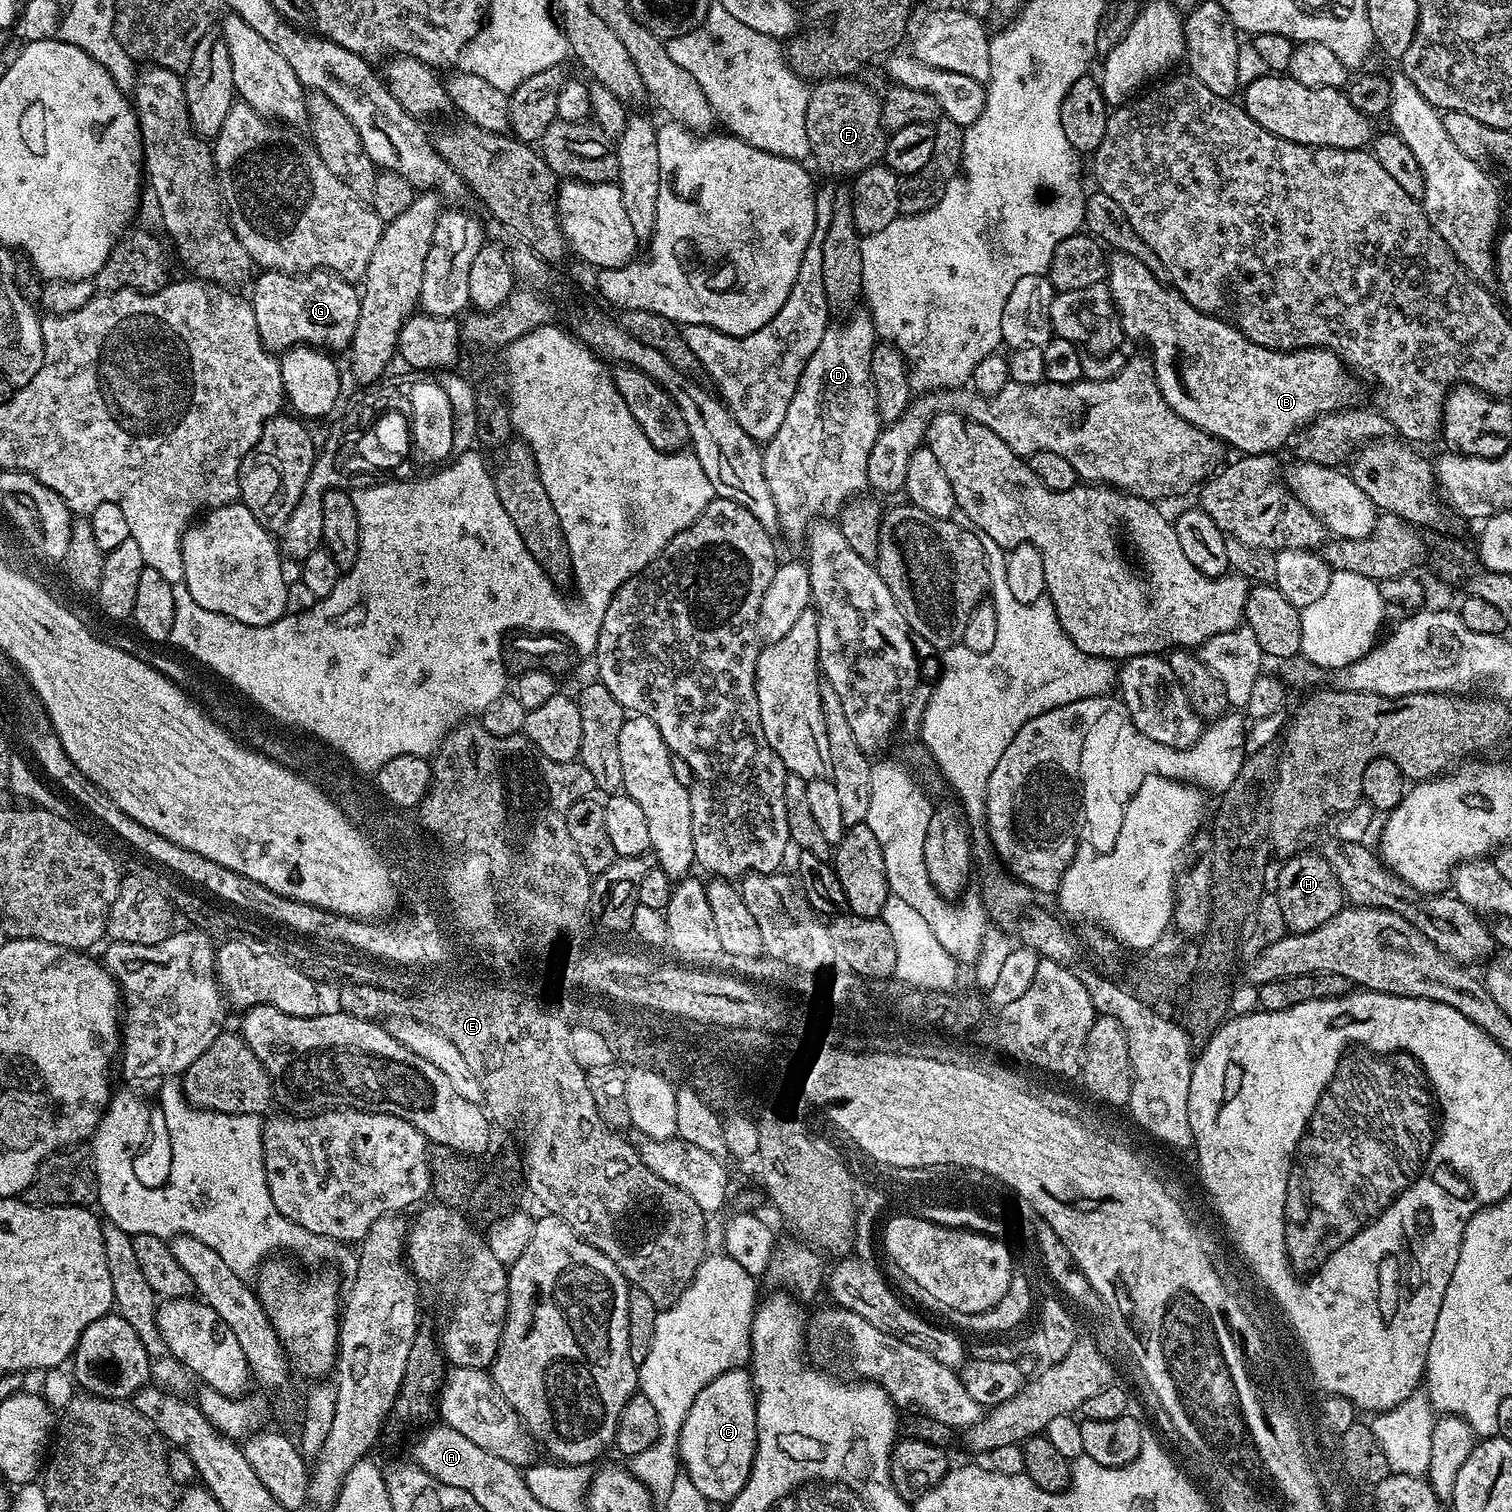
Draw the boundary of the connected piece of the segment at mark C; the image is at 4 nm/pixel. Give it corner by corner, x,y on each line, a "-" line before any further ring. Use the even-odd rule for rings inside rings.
740,1371
715,1376
694,1398
678,1433
678,1460
683,1471
708,1501
721,1506
748,1485
756,1457
756,1392
751,1375

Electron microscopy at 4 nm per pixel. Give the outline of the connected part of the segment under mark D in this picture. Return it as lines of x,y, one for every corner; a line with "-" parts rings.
853,311
841,320
844,320
841,324
833,323
822,334
822,342
818,342
818,350
814,350
814,354
810,354
810,362
806,362
806,370
802,370
800,381
794,390
794,398
790,398
790,410
786,410
786,418
782,418
782,426
778,426
778,434
774,434
774,438
767,441
762,448
766,482
770,486
770,494
774,494
774,506
778,510
778,518
780,519
779,531
784,532
784,536
788,540
803,541
807,537
809,527
813,522
821,518
835,517
847,501
854,496
861,495
868,488
870,450
874,450
874,442
878,438
882,427
878,406
876,405
876,395
874,394
874,382
870,374
870,354
877,346
878,337
872,317
868,315
867,311

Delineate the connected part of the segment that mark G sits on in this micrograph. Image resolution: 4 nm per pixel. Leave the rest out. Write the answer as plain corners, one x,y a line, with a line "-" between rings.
264,270
259,274
261,276
257,278
256,285
252,288
250,303
254,310
258,334
269,352
283,354
296,345
311,345
312,348
319,350
347,349
351,345
360,313
360,292
353,281
344,280
338,274
323,270
303,274

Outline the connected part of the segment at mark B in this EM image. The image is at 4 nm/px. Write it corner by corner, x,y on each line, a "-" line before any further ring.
1116,252
1113,257
1106,264
1106,283
1120,317
1123,335
1127,339
1129,336
1132,340
1145,340
1152,344
1150,359
1152,367
1156,369
1156,385
1174,416
1181,416
1207,436
1223,440
1229,449
1237,448
1237,453
1262,456
1272,454
1288,439
1291,441
1316,419
1339,413
1351,405
1348,403
1356,392
1357,377
1339,356
1325,348
1281,352
1275,348
1258,346
1247,340
1240,329
1227,319
1220,320
1224,318
1199,312
1190,306
1190,302
1186,302
1175,288
1162,282
1161,277
1155,276
1145,264
1138,262
1138,258
1125,252

